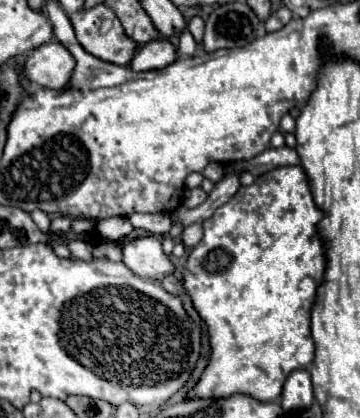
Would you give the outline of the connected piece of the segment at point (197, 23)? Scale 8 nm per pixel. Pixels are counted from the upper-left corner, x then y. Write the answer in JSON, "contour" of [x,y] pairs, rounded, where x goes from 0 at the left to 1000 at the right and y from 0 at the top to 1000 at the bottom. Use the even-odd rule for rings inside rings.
{"contour":[[[542,38],[542,43],[531,43],[525,48],[525,77],[536,81],[536,91],[542,91],[542,100],[547,100],[547,110],[558,115],[564,110],[564,77],[569,77],[569,57],[564,57],[564,48],[558,48],[558,38]]]}

